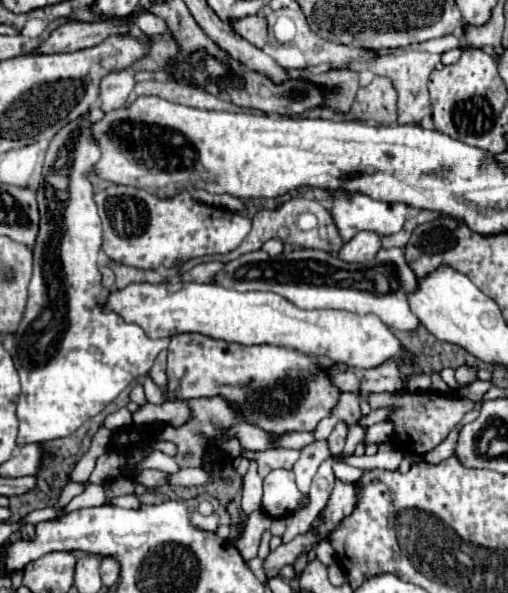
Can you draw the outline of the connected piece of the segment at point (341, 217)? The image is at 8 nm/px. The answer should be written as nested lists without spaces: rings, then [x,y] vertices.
[[[336,190],[332,194],[334,194],[334,200],[332,200],[330,214],[332,214],[344,242],[348,242],[348,238],[356,236],[362,230],[372,230],[378,236],[396,234],[396,232],[402,230],[402,226],[406,224],[408,218],[414,218],[414,216],[418,216],[418,212],[422,212],[422,210],[406,206],[406,204],[386,204],[386,202],[380,202],[380,200],[372,200],[370,196],[358,194],[358,192]]]

